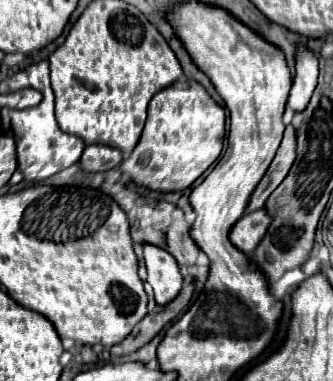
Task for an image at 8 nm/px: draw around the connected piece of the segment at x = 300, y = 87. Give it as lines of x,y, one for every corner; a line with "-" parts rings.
299,48
297,74
293,78
293,88
287,102
293,108
293,112
305,110
315,86
317,86
317,58
307,48

